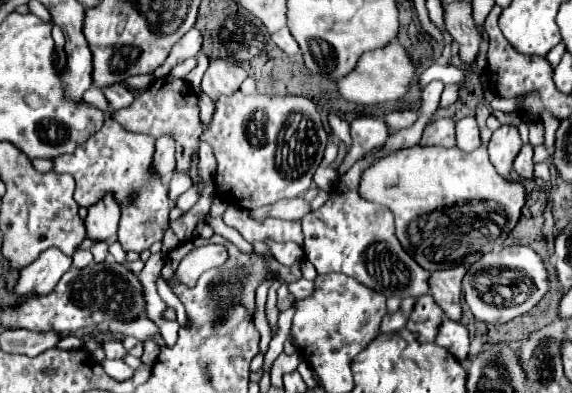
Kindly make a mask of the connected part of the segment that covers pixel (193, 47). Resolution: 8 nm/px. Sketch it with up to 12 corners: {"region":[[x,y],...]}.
{"region":[[197,27],[175,43],[167,61],[153,73],[169,75],[173,65],[201,51],[203,33]]}

